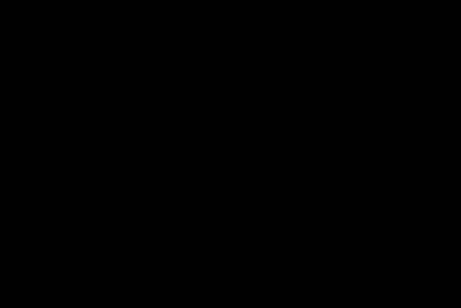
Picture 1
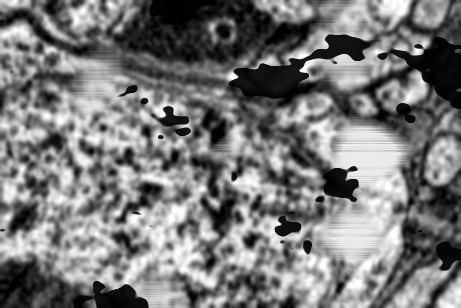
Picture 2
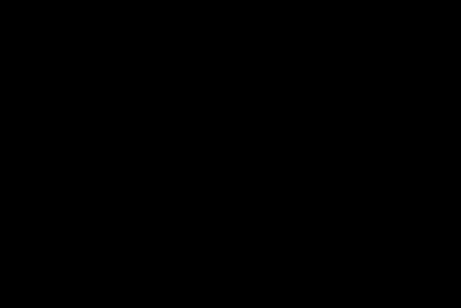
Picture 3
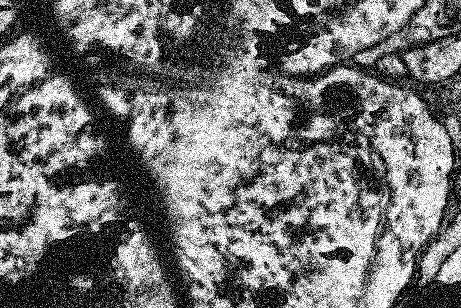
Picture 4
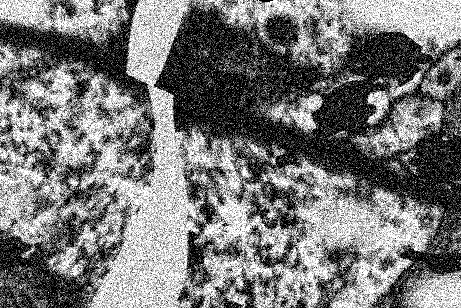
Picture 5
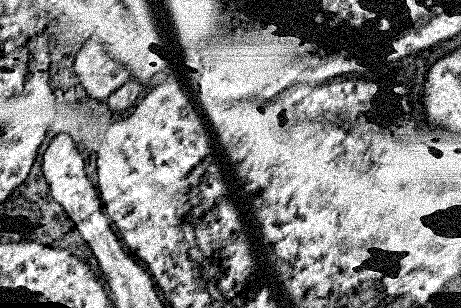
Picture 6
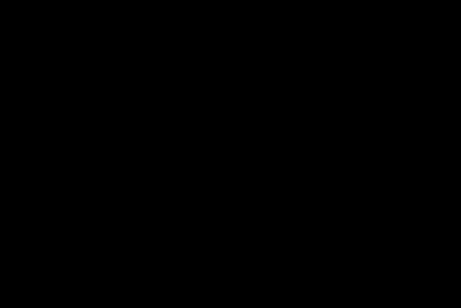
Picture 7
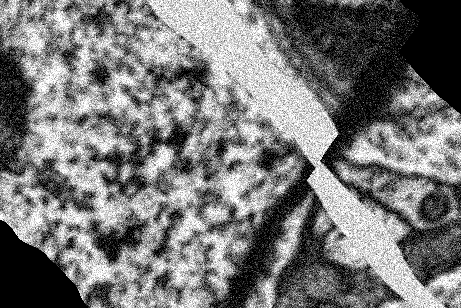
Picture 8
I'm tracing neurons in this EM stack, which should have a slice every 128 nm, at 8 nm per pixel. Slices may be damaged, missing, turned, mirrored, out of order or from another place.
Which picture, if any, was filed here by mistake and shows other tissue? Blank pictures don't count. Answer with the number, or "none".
none

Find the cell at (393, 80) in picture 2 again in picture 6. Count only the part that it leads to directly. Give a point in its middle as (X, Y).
(99, 78)

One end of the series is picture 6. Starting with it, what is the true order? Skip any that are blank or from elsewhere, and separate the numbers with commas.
6, 5, 2, 8, 4

